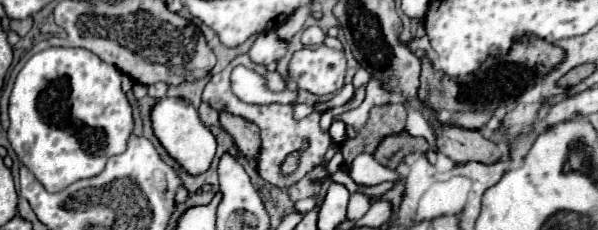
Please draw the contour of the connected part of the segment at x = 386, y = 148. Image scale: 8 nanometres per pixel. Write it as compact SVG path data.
M402 131L396 137L386 137L380 143L378 151L374 153L374 159L388 169L396 169L408 153L426 153L426 151L428 151L426 139L410 137L406 131Z

